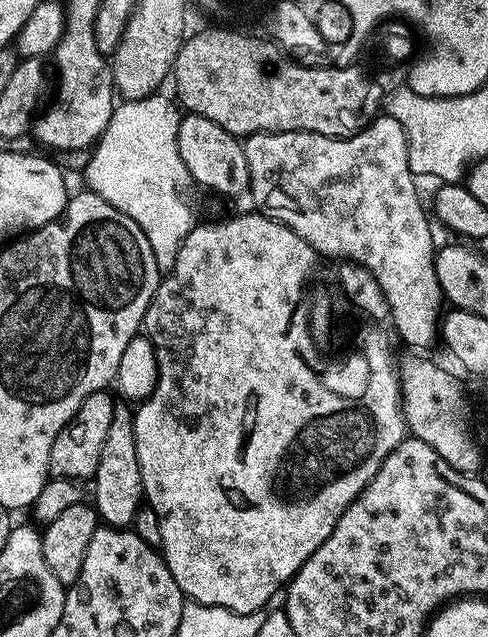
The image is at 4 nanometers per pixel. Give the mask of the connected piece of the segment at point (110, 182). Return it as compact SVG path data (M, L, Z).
M158 92L145 99L118 103L92 152L67 152L62 155L61 162L68 171L81 170L87 165L88 189L137 222L149 239L160 271L168 272L176 264L180 242L193 229L195 218L188 202L178 193L179 182L190 181L177 149L177 129L182 113L176 101L164 94Z

